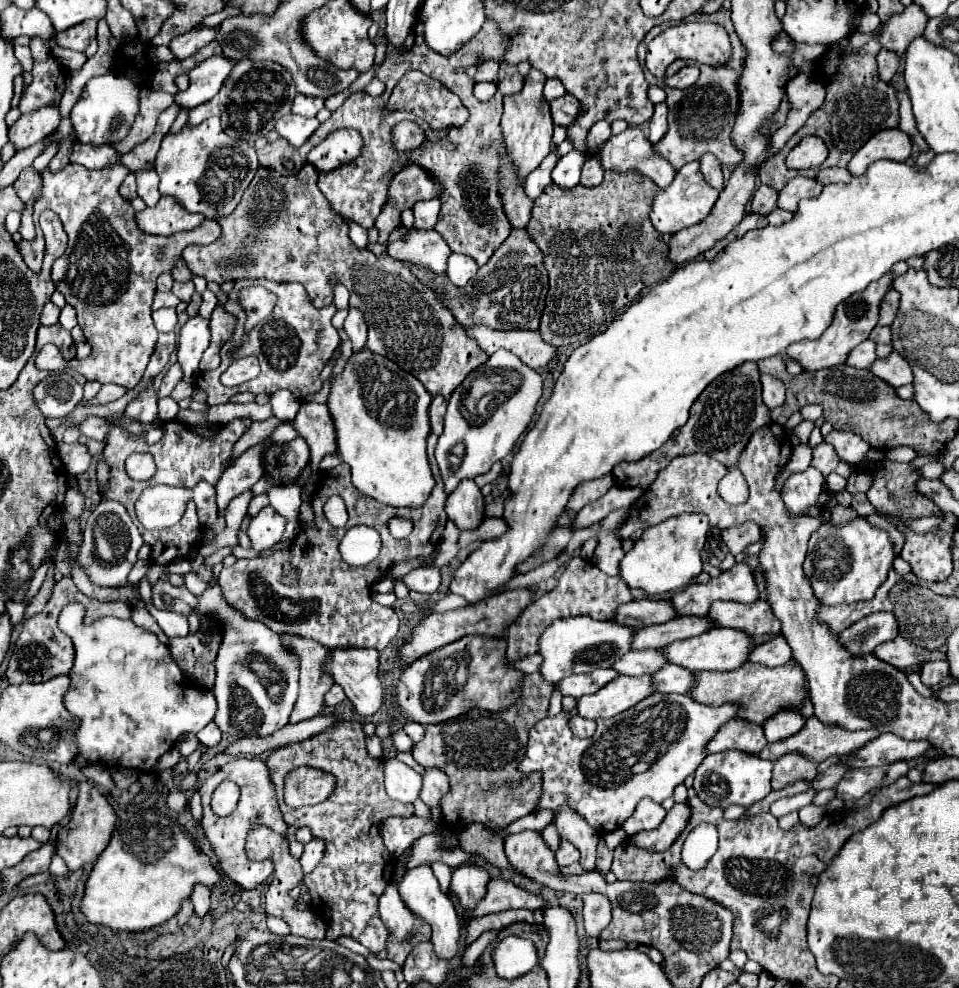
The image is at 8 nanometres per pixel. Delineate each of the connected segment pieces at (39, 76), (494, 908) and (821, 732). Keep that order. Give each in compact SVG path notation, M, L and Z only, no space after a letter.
M32 38L30 42L32 58L34 58L34 68L32 68L32 84L26 88L22 100L20 100L20 112L32 112L44 104L50 102L60 102L60 96L64 92L64 80L66 72L60 68L56 58L52 56L50 48L40 40Z
M496 878L488 886L486 898L476 906L474 916L486 916L490 912L504 912L504 910L546 910L546 900L540 896L512 884L510 880Z
M812 716L810 720L806 720L806 724L802 726L800 732L796 732L794 736L786 738L786 740L780 740L780 742L774 742L774 744L768 744L758 756L760 758L766 758L770 762L778 760L780 756L784 756L786 752L792 752L792 750L798 750L802 752L804 756L808 756L812 762L824 762L828 756L834 756L834 754L840 754L840 756L850 756L852 752L860 750L864 744L868 744L870 740L878 738L880 732L848 732L846 728L842 726L834 726L834 724L824 724L820 722L816 716Z

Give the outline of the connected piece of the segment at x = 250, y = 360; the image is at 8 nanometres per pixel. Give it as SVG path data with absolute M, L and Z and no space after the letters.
M246 356L240 360L234 360L228 370L221 375L220 380L225 386L236 386L236 384L243 383L244 380L256 378L260 372L258 366L258 358L256 356Z

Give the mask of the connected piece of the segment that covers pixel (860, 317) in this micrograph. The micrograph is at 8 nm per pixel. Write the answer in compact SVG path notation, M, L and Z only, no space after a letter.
M890 270L878 282L872 282L866 290L856 292L850 298L846 298L842 304L838 304L832 326L818 340L800 340L796 344L790 344L790 348L786 348L786 356L796 358L802 364L802 368L808 372L832 368L832 366L846 362L848 354L860 342L864 342L870 336L870 332L874 330L874 326L878 324L878 304L882 302L882 296L886 296L886 292L892 288L892 280L896 280L896 274Z

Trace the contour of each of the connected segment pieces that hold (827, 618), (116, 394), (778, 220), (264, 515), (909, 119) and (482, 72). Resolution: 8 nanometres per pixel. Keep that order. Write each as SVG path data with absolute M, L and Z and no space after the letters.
M890 570L888 580L882 584L882 588L878 588L878 592L876 592L876 596L872 600L864 600L864 602L858 602L858 604L838 604L834 608L822 606L818 616L820 616L820 620L830 624L832 632L842 632L842 630L846 630L848 626L852 626L854 622L858 622L860 618L864 618L864 616L868 616L872 612L878 612L878 610L892 612L894 604L888 600L890 598L890 588L894 584L902 582L902 580L904 580L904 576Z
M104 384L102 390L96 394L96 398L90 400L90 402L84 402L84 404L110 404L110 402L122 398L126 392L128 392L128 390L122 388L122 386L116 386L116 384Z
M776 208L776 210L772 210L766 218L768 218L768 222L770 222L772 226L780 226L780 224L788 222L788 220L792 218L792 214L786 212L786 210L782 210L782 208Z
M270 506L262 508L258 516L250 520L250 526L248 526L248 538L252 542L252 548L256 552L272 548L282 538L284 526L286 526L286 518L274 512L274 508Z
M898 92L898 100L900 100L900 128L912 136L912 140L918 144L920 152L928 152L930 146L922 140L922 136L916 130L916 122L912 116L912 108L910 108L910 98L906 92Z
M486 60L478 66L474 80L476 82L494 82L498 78L498 68L500 68L500 64L496 60Z

